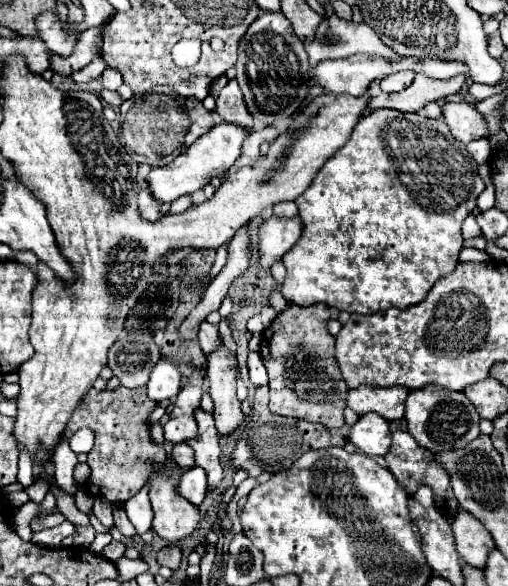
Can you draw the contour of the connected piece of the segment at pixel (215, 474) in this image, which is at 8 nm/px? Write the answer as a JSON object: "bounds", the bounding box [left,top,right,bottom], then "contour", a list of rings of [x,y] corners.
{"bounds":[187,408,223,484],"contour":[[[197,408],[195,420],[199,424],[199,434],[191,442],[187,442],[195,450],[195,462],[207,472],[209,484],[217,484],[223,478],[221,466],[221,448],[219,448],[219,432],[213,422],[213,414]]]}

